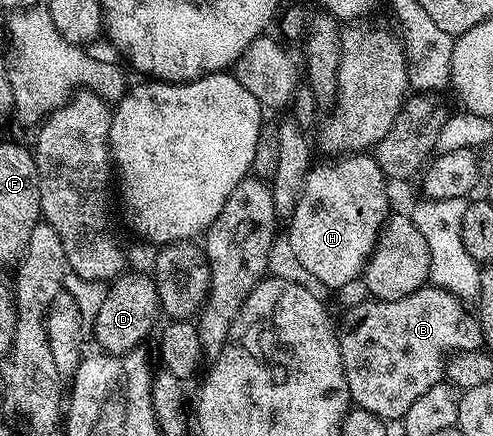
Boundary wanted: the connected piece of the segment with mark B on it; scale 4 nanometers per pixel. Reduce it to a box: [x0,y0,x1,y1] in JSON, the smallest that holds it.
[338,284,469,420]

